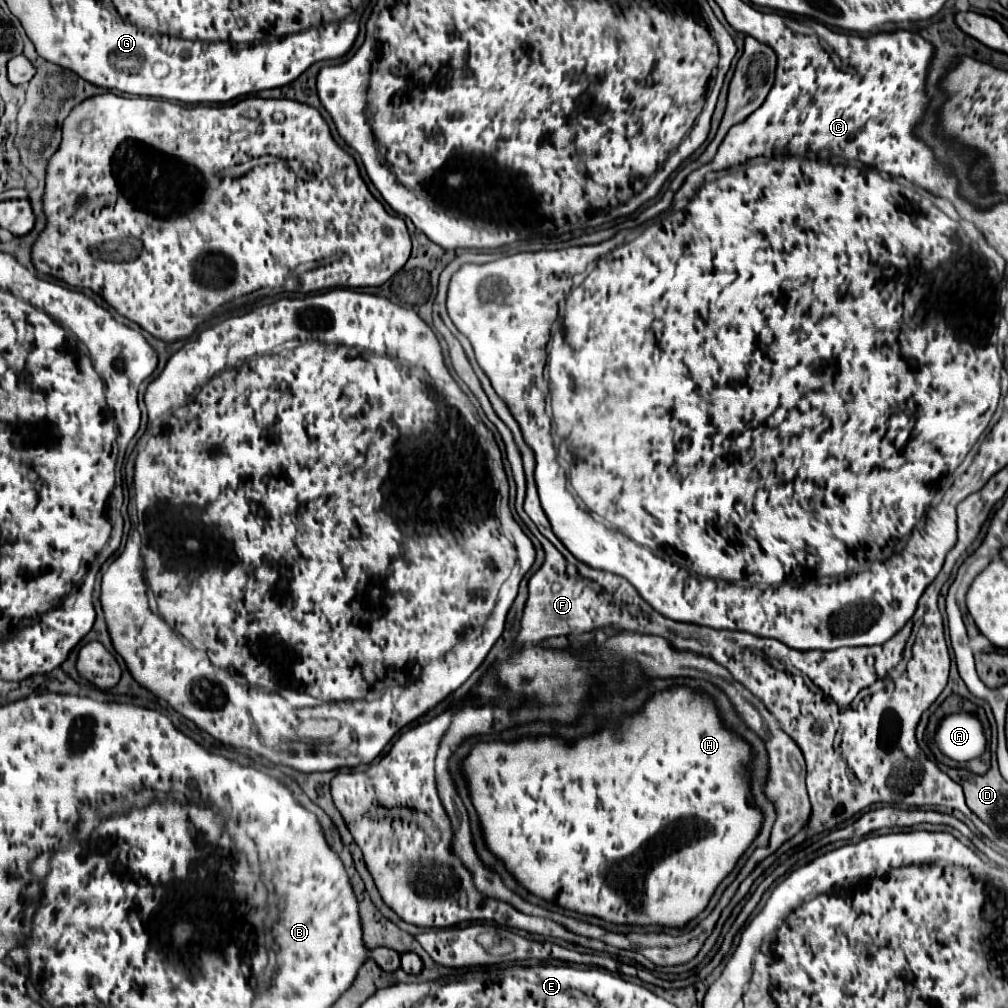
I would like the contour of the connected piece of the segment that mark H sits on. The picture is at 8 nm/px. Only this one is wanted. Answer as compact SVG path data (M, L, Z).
M675 685L655 693L647 701L645 708L632 718L627 718L627 728L618 732L604 728L588 737L583 737L573 745L551 735L542 737L521 737L517 741L473 741L469 755L461 761L461 773L465 777L471 803L477 811L483 841L487 849L505 865L513 879L525 887L535 897L553 901L555 905L587 915L599 917L615 925L661 925L661 927L685 927L691 919L701 915L713 897L717 885L733 871L739 857L747 851L753 839L763 827L763 813L751 799L751 773L749 763L753 761L751 745L729 731L719 715L719 709L705 691L695 691L687 685Z

